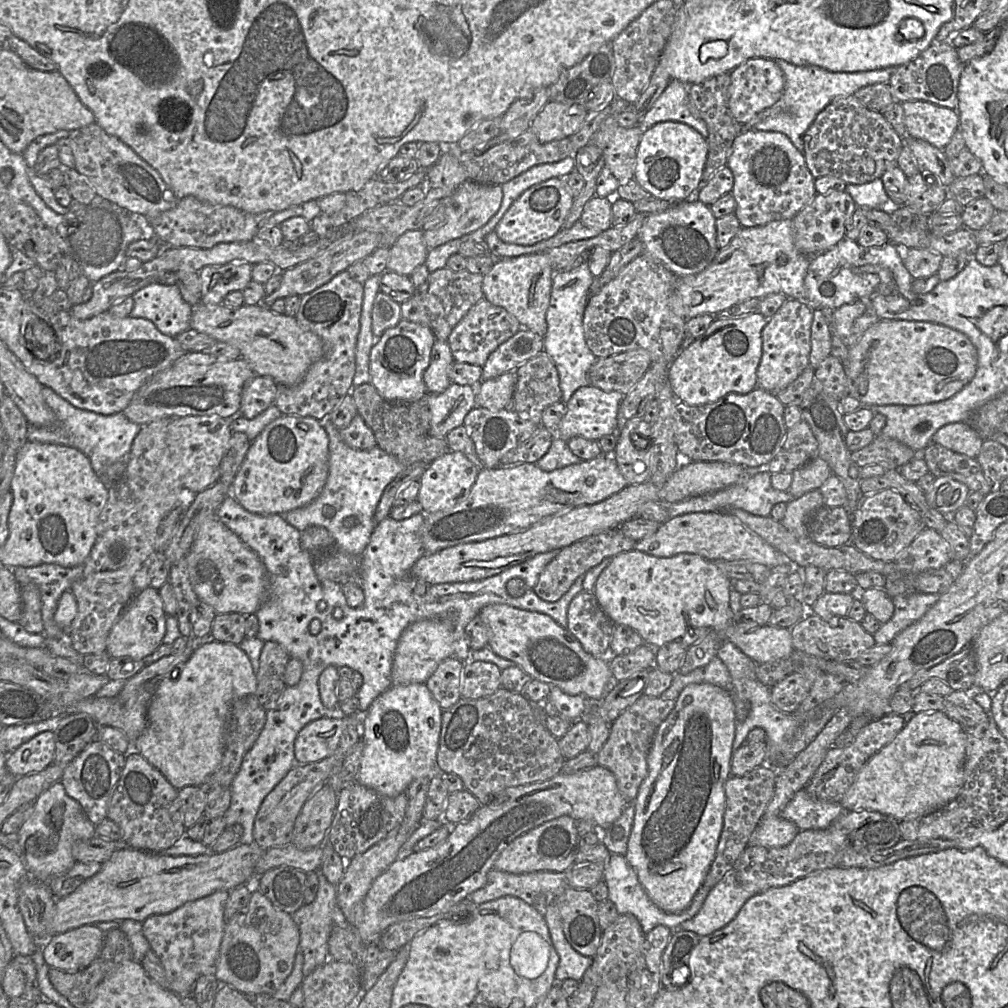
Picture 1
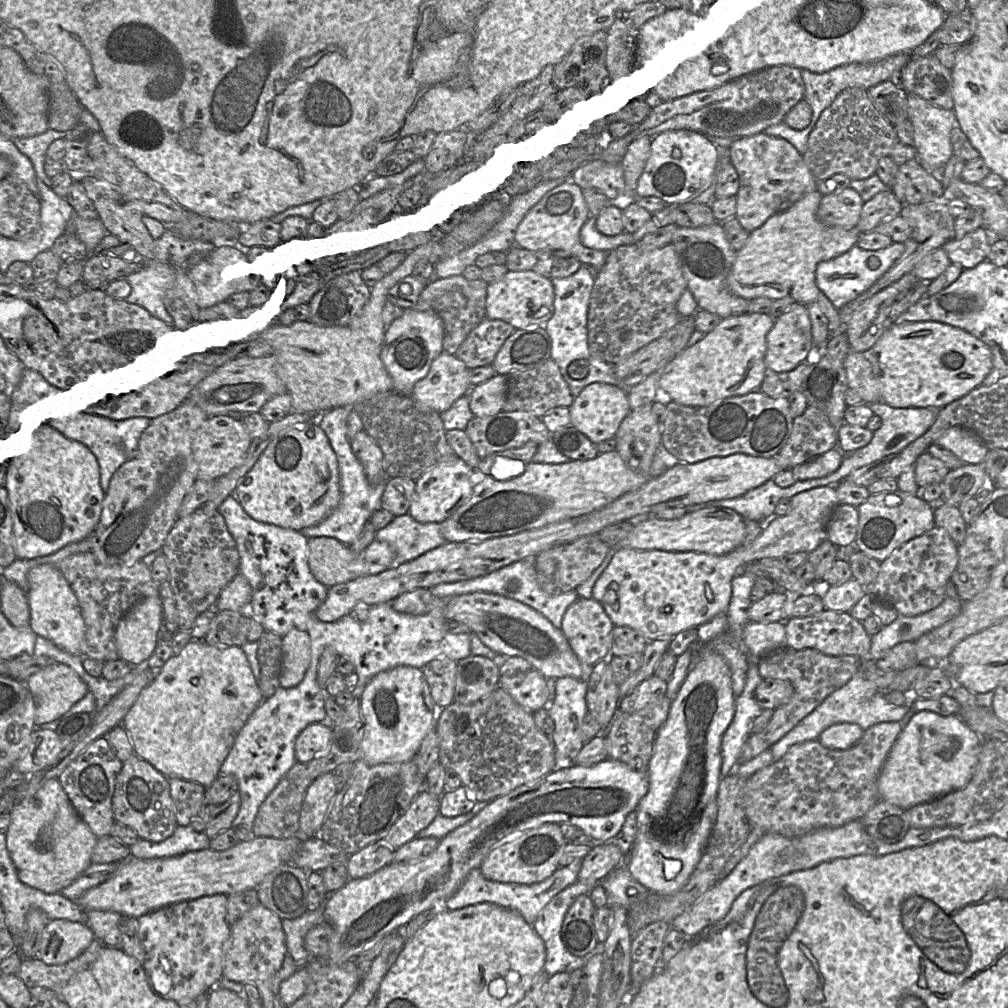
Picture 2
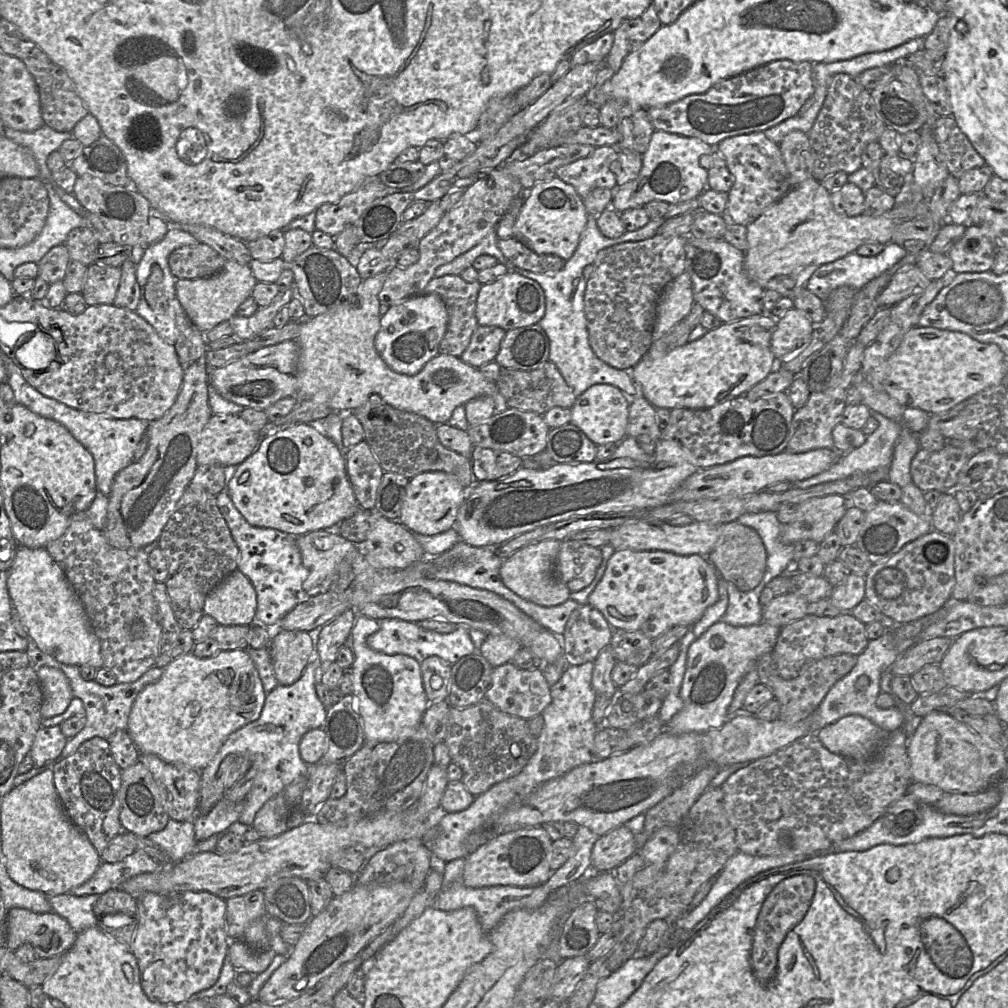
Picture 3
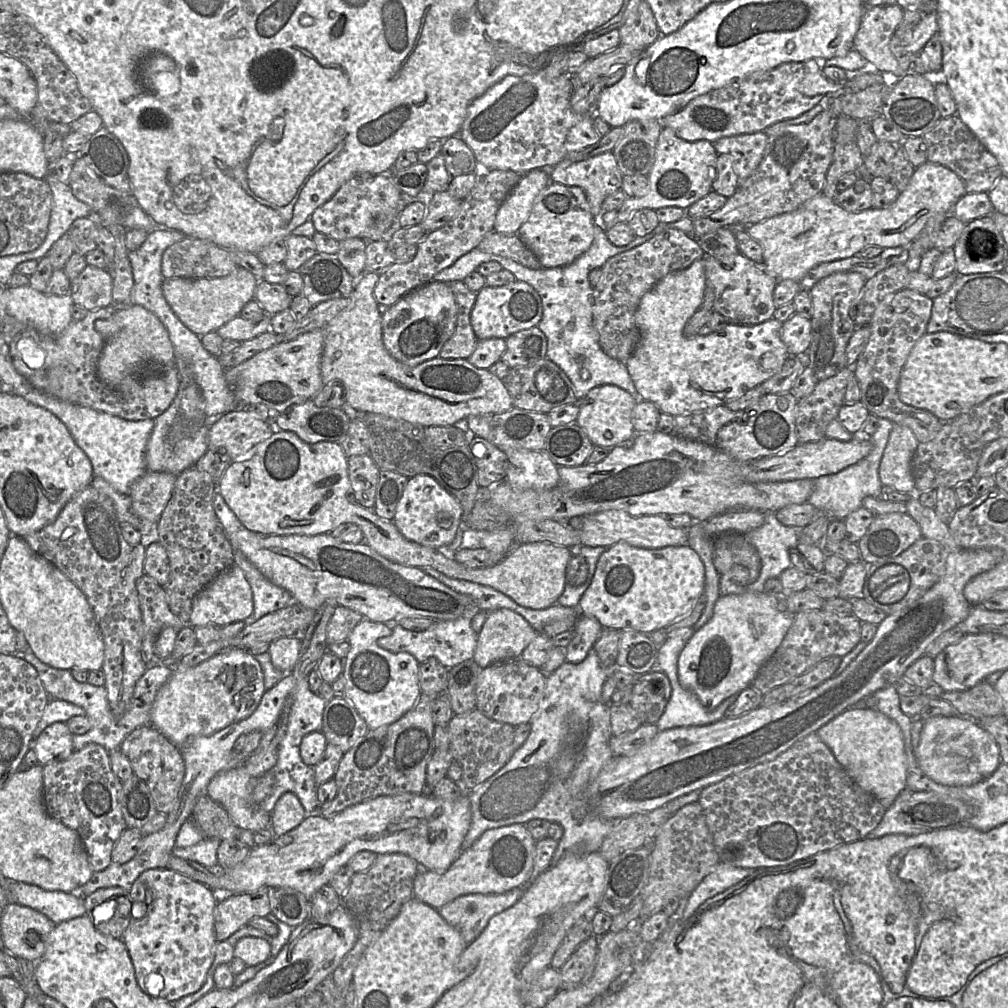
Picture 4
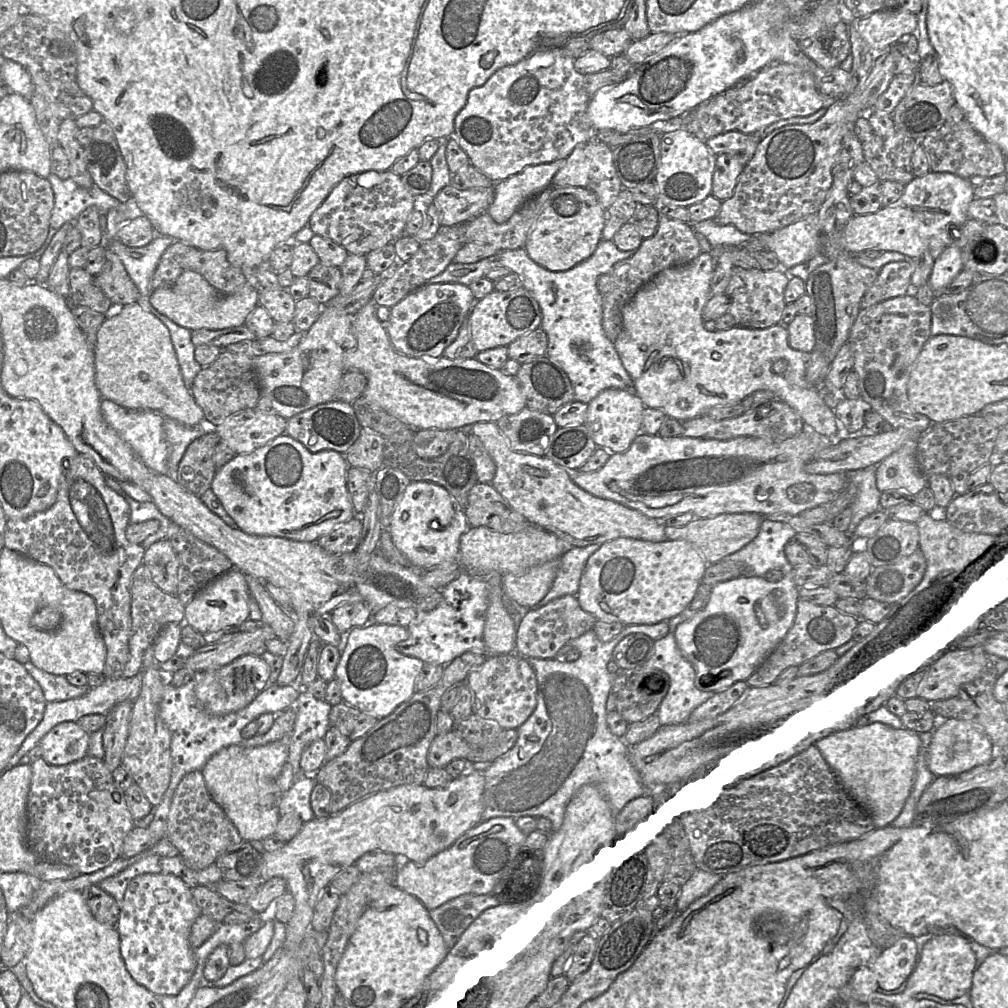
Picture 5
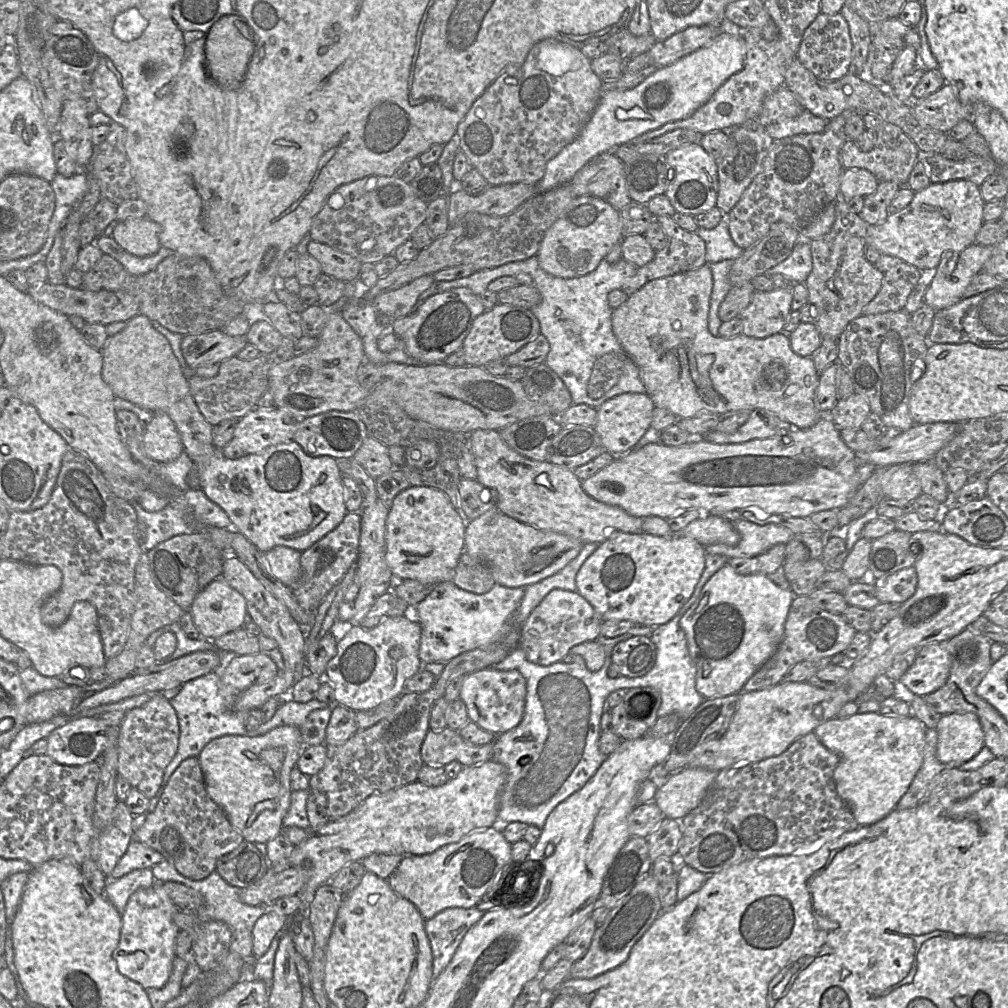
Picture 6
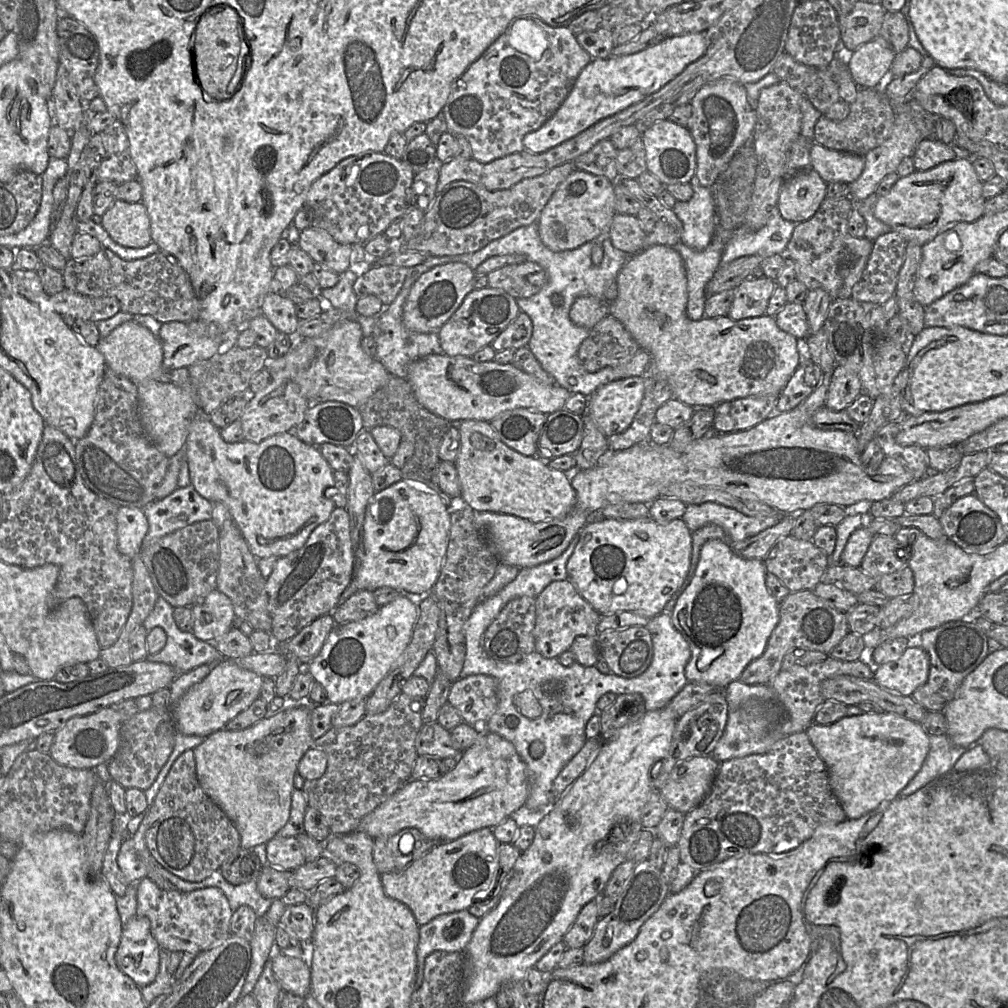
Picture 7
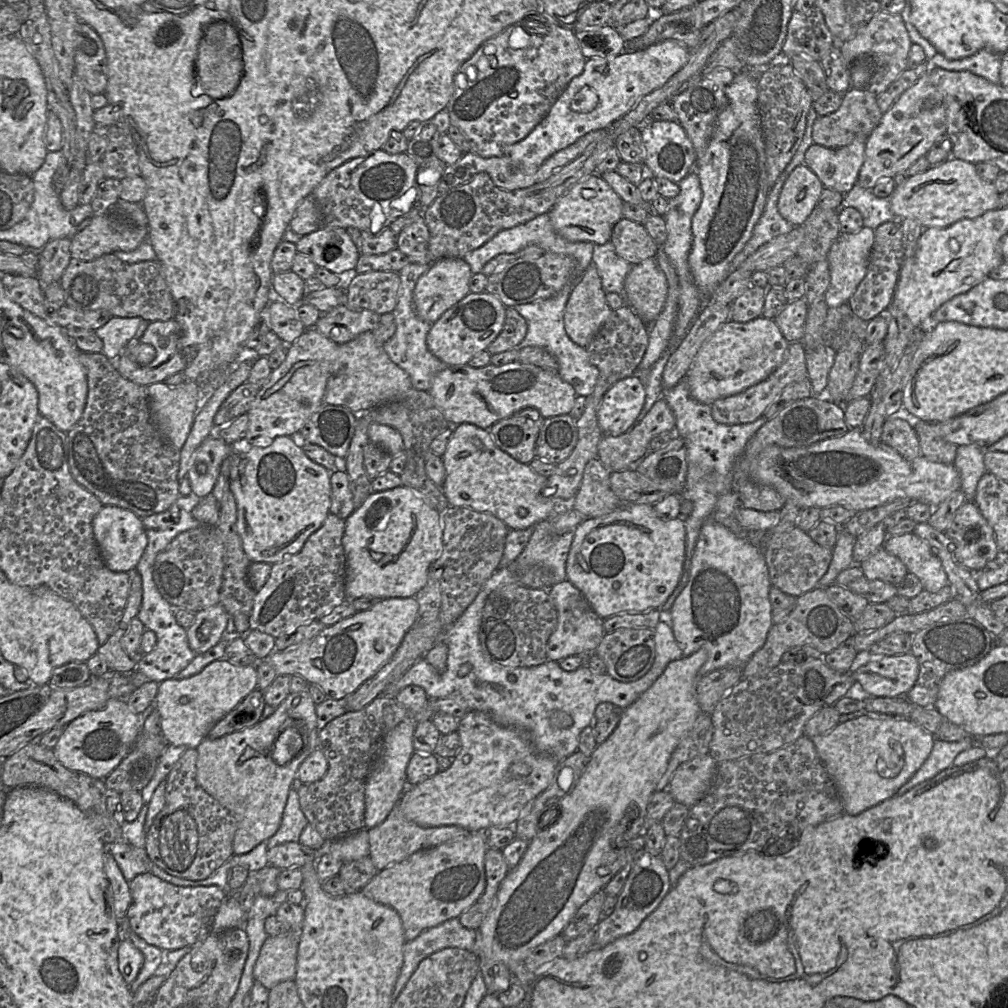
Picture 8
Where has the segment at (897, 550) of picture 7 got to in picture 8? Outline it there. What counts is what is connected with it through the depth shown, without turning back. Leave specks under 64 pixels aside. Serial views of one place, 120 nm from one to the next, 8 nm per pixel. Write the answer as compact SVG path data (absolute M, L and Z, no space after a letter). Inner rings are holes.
M883 547L859 563L859 568L869 579L879 579L893 585L899 584L908 574L905 564Z

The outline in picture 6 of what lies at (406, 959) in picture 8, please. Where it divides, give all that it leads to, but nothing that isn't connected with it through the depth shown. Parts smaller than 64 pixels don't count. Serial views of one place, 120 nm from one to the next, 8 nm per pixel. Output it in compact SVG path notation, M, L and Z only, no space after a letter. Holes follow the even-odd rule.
M451 907L425 920L425 931L433 957L433 980L448 966L468 930L484 913L476 907Z

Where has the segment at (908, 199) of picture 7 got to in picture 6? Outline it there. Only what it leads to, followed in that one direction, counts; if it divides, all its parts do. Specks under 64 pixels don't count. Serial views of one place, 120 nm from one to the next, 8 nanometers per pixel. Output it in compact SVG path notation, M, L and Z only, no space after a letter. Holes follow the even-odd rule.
M953 180L943 183L930 183L926 188L914 194L911 203L894 213L887 214L884 222L877 225L868 225L866 243L882 255L900 258L905 263L917 267L919 270L934 269L939 265L945 251L953 251L960 254L964 249L975 243L983 220L983 208L985 201L982 198L980 188L968 180Z

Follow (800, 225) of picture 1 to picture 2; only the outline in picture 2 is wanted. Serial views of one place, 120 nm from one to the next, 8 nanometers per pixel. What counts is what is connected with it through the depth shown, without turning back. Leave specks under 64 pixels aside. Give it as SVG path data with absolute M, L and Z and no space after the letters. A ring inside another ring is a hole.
M848 186L839 192L822 196L817 216L827 226L851 229L859 221L863 204L860 194Z

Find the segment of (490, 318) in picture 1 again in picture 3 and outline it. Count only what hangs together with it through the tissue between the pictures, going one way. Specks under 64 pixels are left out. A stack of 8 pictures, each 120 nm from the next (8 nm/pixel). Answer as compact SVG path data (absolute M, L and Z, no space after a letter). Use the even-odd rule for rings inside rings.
M478 326L460 359L475 368L494 361L506 332L496 326Z

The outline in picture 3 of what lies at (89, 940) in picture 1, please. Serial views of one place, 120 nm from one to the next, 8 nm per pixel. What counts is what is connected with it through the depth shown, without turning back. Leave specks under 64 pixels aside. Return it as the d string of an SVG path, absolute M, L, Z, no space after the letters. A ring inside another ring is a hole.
M11 908L7 911L5 946L15 950L22 944L33 946L38 958L63 955L75 943L77 933L68 921L54 912L35 913L25 908Z

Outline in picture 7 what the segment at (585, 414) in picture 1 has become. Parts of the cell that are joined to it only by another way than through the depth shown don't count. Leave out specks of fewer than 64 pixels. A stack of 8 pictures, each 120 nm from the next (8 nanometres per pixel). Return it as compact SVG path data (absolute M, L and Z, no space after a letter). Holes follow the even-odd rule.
M631 376L611 381L588 397L588 414L607 438L624 432L638 412L646 377Z

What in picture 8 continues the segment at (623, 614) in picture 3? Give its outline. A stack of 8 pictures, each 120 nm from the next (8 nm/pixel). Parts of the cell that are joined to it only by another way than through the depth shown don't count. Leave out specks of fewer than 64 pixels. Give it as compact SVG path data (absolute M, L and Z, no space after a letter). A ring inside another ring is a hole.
M625 503L600 517L585 518L574 530L566 562L566 576L603 619L627 611L660 609L673 593L683 573L685 561L685 522L681 517L663 520L651 504ZM613 584L620 584L614 588Z

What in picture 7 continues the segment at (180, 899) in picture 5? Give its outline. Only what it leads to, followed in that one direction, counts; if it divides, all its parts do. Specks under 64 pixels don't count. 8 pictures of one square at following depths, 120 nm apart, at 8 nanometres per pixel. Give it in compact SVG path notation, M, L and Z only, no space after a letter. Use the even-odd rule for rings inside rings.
M134 915L122 927L115 960L121 972L143 987L151 984L159 969L161 948L151 933L150 921Z

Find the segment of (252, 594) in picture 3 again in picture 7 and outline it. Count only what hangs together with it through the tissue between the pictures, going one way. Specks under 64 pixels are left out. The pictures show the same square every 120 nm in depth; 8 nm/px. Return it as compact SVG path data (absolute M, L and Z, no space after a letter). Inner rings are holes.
M217 588L191 606L193 635L202 641L214 642L225 635L236 617L231 600Z

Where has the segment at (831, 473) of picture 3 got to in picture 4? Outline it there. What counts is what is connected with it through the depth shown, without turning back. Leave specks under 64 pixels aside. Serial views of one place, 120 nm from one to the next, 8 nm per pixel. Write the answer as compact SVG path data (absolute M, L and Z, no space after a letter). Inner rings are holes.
M879 418L878 428L870 437L872 448L869 454L838 473L814 479L814 489L808 502L831 519L844 520L850 513L862 507L866 496L879 497L883 486L879 478L879 466L892 428L893 423L890 420Z

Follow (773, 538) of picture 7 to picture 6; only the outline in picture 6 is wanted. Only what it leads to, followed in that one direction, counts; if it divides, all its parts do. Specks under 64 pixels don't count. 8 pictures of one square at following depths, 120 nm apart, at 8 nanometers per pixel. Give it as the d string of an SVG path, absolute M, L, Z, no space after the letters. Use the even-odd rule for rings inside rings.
M777 544L769 550L748 558L730 558L728 564L741 575L771 574L782 567L785 560L786 544Z

